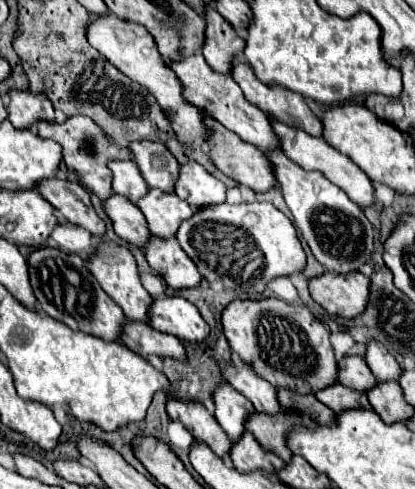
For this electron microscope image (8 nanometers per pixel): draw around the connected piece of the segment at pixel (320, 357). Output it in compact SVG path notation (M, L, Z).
M278 298L234 300L222 312L222 328L230 348L240 356L240 360L252 364L256 374L268 380L272 386L286 386L298 394L314 394L322 386L336 382L338 364L328 340L330 328L326 322L318 320L306 306L292 306Z

